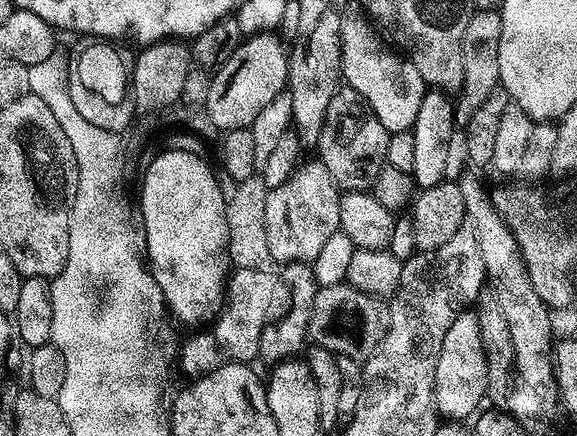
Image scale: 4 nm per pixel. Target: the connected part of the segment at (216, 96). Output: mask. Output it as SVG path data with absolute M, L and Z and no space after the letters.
M269 32L245 37L232 58L213 73L204 112L210 115L216 127L221 130L249 128L260 110L264 110L287 87L290 57L287 45L282 45L276 37Z

